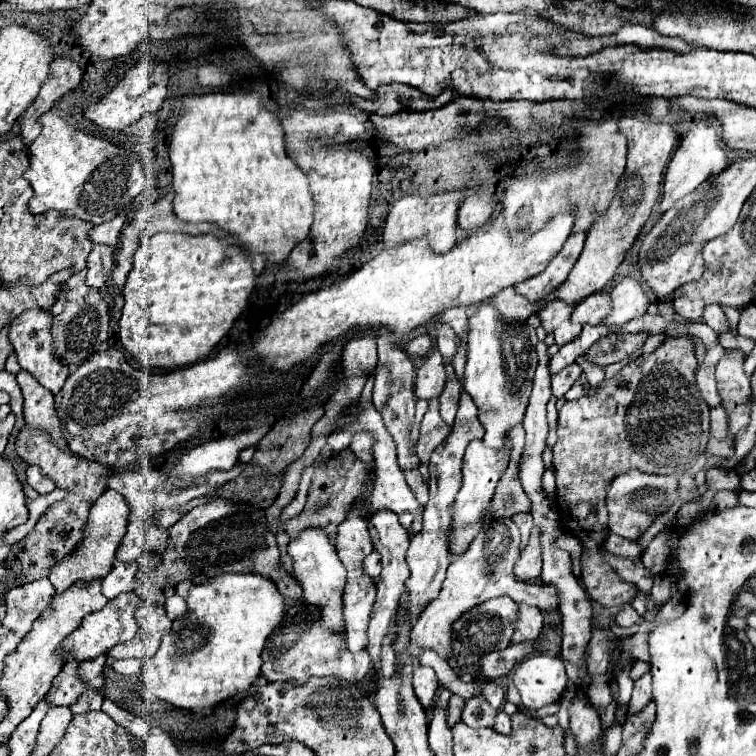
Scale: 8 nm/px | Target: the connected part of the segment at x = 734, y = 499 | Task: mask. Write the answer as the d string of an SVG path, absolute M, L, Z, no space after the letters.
M722 490L718 491L715 496L717 496L717 506L715 506L712 502L709 510L723 510L725 508L735 507L739 504L738 496L735 492Z

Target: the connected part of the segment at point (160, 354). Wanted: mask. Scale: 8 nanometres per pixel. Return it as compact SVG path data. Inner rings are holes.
M157 233L157 235L149 237L145 243L141 243L139 249L135 251L133 269L129 271L127 281L125 281L125 287L123 287L125 305L123 305L123 313L121 313L121 319L119 319L119 339L121 339L123 347L145 368L175 370L188 367L185 365L190 366L197 363L197 361L201 361L201 359L205 359L219 345L219 341L231 329L233 321L243 313L243 309L247 305L247 299L249 299L253 287L255 287L253 259L251 259L251 255L243 247L239 247L239 245L227 245L221 239L217 239L215 235L197 235L197 237L191 237L187 233Z

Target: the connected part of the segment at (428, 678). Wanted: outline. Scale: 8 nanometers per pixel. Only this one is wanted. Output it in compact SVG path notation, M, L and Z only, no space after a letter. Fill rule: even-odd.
M417 665L413 671L413 689L415 689L415 695L425 709L431 707L437 687L439 687L439 679L437 679L435 671L431 667Z

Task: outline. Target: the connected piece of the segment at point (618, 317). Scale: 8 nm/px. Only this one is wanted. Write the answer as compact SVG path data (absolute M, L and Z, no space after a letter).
M631 275L619 279L619 283L611 289L611 299L613 299L613 311L605 319L607 325L621 325L633 317L643 315L651 303L643 285Z

